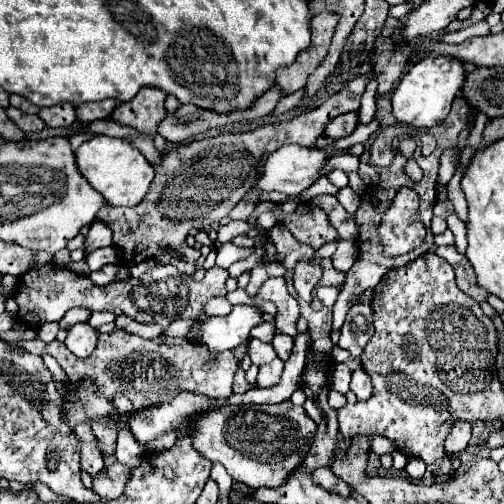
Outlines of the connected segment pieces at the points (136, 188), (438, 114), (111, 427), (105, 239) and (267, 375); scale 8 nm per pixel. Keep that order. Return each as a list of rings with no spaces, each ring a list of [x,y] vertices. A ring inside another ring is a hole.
[[[95,135],[93,139],[85,141],[77,153],[77,165],[79,171],[87,177],[93,189],[97,189],[109,205],[119,207],[133,207],[137,205],[145,193],[149,191],[149,185],[155,177],[153,165],[147,161],[147,157],[127,139],[117,139],[117,137],[107,137],[107,135]]]
[[[425,55],[419,59],[399,81],[391,93],[393,117],[399,123],[413,125],[417,129],[431,129],[439,125],[451,111],[451,103],[459,93],[465,79],[465,67],[461,61],[445,55]]]
[[[99,421],[99,423],[93,423],[92,430],[95,437],[103,445],[103,455],[113,455],[115,453],[117,439],[115,423],[113,421]]]
[[[95,221],[87,233],[87,251],[107,247],[111,243],[113,243],[111,229],[107,229],[107,225],[103,225],[101,221]]]
[[[275,359],[269,365],[259,367],[259,375],[257,375],[257,385],[259,387],[271,387],[279,383],[279,377],[283,375],[283,361]]]

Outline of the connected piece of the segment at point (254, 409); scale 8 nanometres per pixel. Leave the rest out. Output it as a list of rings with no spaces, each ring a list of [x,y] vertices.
[[[291,401],[279,405],[239,405],[239,407],[221,407],[211,413],[197,417],[195,431],[191,433],[195,449],[205,455],[211,463],[221,463],[227,473],[237,483],[245,483],[247,487],[281,487],[287,479],[303,465],[303,457],[307,455],[307,445],[311,437],[315,437],[315,421],[307,417],[303,407],[293,405]]]

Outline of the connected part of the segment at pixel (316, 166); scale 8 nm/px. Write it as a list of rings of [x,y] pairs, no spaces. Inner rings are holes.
[[[283,145],[267,157],[263,175],[253,189],[299,195],[319,179],[325,159],[325,151],[319,151],[315,147]]]

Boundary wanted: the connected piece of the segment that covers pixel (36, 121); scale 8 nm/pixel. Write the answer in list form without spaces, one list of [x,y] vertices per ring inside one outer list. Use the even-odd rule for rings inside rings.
[[[9,107],[7,115],[25,133],[29,133],[29,131],[41,131],[45,127],[45,121],[39,115],[27,115],[27,113],[23,113],[23,111],[15,109],[15,107]]]

